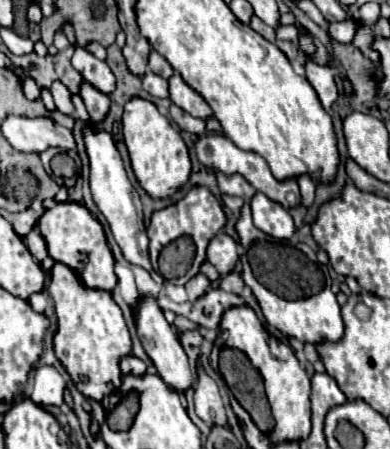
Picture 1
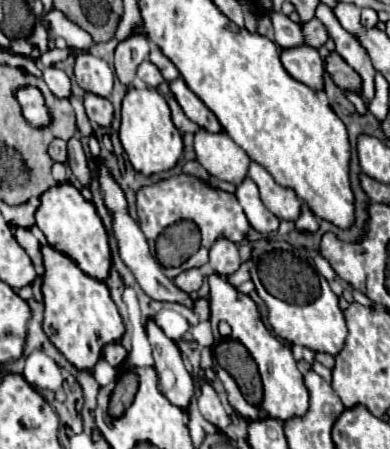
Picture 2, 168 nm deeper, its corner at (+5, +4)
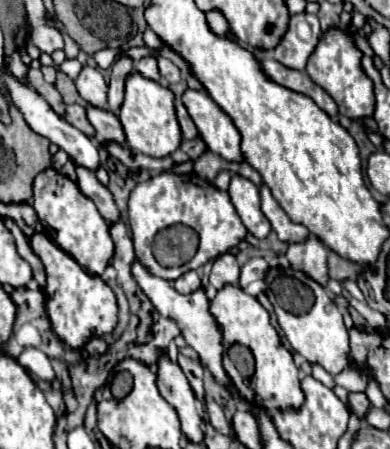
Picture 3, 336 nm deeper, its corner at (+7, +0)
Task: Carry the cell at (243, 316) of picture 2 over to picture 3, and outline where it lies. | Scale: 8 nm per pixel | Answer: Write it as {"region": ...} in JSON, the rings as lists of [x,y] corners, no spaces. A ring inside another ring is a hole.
{"region":[[[228,285],[218,289],[216,297],[210,301],[210,313],[220,325],[224,344],[224,353],[222,356],[223,367],[236,387],[238,393],[241,390],[241,397],[250,401],[249,393],[254,395],[254,405],[262,407],[266,411],[286,411],[286,409],[298,409],[304,403],[304,393],[300,389],[300,379],[298,379],[298,367],[292,361],[292,353],[280,343],[278,333],[270,325],[268,311],[256,301],[256,297],[246,295],[240,287]],[[234,343],[246,345],[254,359],[256,359],[256,371],[254,377],[247,382],[238,372],[228,355],[228,349]]]}

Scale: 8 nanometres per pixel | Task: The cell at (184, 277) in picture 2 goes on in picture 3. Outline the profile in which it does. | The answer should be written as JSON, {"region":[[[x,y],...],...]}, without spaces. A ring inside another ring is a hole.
{"region":[[[188,271],[180,279],[174,281],[174,287],[178,293],[192,293],[192,291],[200,289],[200,277],[196,271]]]}

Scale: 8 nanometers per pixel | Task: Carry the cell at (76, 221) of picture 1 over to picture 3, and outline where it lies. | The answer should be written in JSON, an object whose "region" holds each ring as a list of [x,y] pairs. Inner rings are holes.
{"region":[[[52,167],[42,171],[34,181],[34,211],[44,227],[44,231],[52,237],[52,241],[68,253],[72,259],[80,263],[90,275],[102,275],[114,255],[114,243],[110,239],[110,229],[106,219],[96,211],[96,205],[84,197],[74,181],[54,171]]]}

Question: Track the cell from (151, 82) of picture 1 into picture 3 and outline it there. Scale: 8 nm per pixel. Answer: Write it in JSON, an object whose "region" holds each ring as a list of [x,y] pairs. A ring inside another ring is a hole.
{"region":[[[154,57],[140,59],[140,61],[138,61],[138,65],[136,65],[136,71],[138,71],[140,75],[144,75],[146,79],[160,81],[160,73],[158,73],[158,65],[156,65],[156,59],[154,59]]]}

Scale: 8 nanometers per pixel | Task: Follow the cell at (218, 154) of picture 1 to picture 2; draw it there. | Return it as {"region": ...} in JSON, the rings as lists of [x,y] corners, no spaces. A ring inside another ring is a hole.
{"region":[[[250,163],[250,171],[248,177],[258,185],[260,195],[262,195],[262,203],[280,219],[280,221],[296,221],[300,215],[300,207],[302,201],[296,197],[296,193],[292,189],[284,189],[280,187],[272,175],[258,163]]]}

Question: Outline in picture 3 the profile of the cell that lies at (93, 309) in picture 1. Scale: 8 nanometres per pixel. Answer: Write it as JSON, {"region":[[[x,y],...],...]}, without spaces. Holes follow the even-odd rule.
{"region":[[[34,233],[30,245],[46,269],[46,313],[56,337],[70,349],[82,349],[92,337],[110,335],[118,323],[118,305],[112,289],[100,277],[86,273],[46,233]]]}

